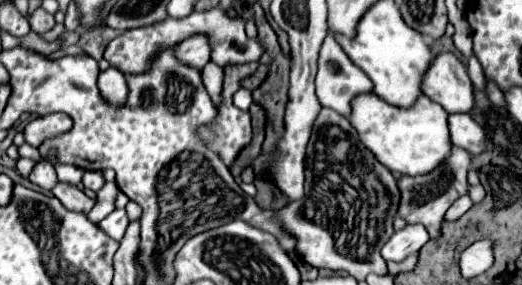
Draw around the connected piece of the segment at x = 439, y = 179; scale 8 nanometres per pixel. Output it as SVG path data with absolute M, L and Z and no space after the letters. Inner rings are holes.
M452 146L452 152L448 154L448 160L440 164L440 168L434 168L432 172L424 176L402 176L398 178L398 190L400 190L400 204L398 204L398 216L406 222L420 222L426 226L428 234L436 238L440 234L440 224L444 220L446 210L450 204L468 192L466 174L470 170L470 154L462 148Z

